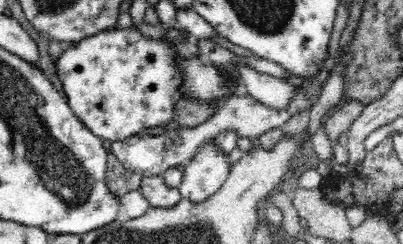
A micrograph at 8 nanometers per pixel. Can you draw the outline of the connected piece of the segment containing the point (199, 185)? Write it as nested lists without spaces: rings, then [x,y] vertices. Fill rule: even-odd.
[[[218,140],[202,143],[191,160],[185,163],[181,183],[178,185],[183,198],[192,202],[211,197],[229,177],[231,159]]]

